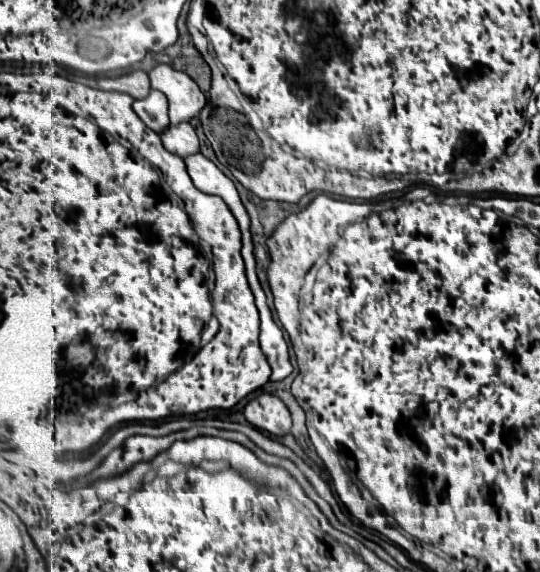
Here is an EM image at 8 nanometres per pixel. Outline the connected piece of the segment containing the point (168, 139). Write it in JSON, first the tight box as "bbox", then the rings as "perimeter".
{"bbox":[160,123,198,157],"perimeter":[[[170,123],[160,133],[160,141],[170,153],[180,155],[180,157],[198,153],[198,137],[196,137],[196,131],[192,129],[190,123],[178,123],[178,125]]]}

